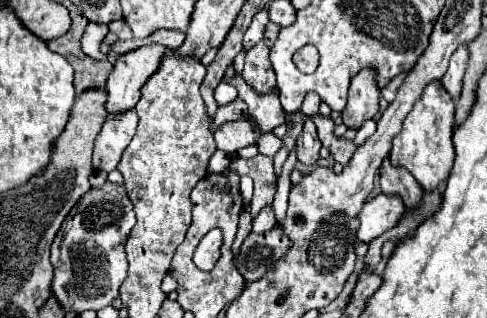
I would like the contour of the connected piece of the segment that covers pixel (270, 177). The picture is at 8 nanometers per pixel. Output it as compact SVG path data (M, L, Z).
M256 155L252 159L232 157L230 169L254 179L254 199L250 203L250 213L256 217L264 205L272 203L272 197L276 193L276 173L272 169L272 159L264 155Z

